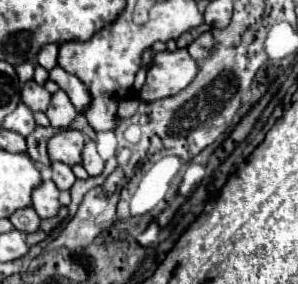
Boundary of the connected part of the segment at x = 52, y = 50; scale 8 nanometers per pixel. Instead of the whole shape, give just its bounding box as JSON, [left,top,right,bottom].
[38,44,58,70]

